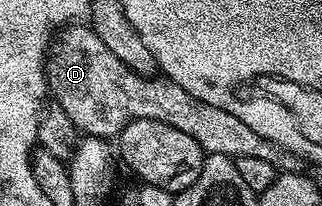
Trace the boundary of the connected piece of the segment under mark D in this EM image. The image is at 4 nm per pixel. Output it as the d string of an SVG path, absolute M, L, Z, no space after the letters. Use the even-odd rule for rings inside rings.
M73 24L65 32L61 43L59 38L48 59L47 81L52 101L63 108L67 116L71 116L75 128L82 135L113 140L128 122L137 118L154 118L163 124L171 124L171 128L179 128L179 132L187 132L187 136L191 136L191 140L195 140L206 155L218 154L234 160L255 156L285 172L298 169L296 154L282 150L271 140L259 136L259 132L255 132L255 128L247 128L239 116L231 116L231 112L223 112L223 108L215 108L215 104L207 104L207 100L191 96L179 88L179 84L164 76L145 77L129 70L127 64L123 64L103 44L91 25Z

